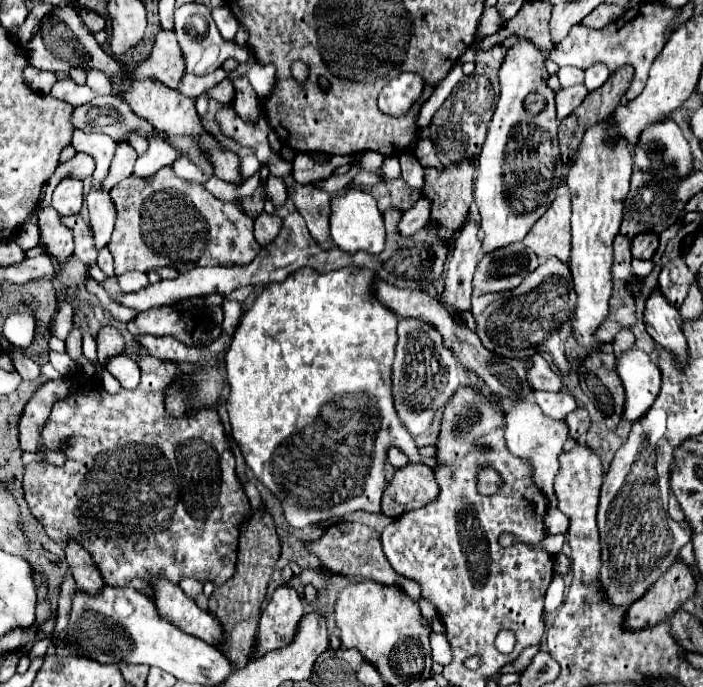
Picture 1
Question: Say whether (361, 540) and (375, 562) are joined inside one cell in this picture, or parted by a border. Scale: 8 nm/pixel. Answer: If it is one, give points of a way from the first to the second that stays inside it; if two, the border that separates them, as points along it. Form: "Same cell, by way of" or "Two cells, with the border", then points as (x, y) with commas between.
Same cell, by way of (364, 552)

